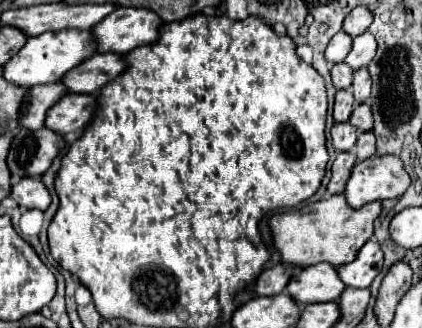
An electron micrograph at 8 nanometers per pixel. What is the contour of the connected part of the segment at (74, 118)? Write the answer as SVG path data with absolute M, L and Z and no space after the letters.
M67 93L47 111L45 125L59 135L81 131L91 123L97 109L97 97L85 93Z

